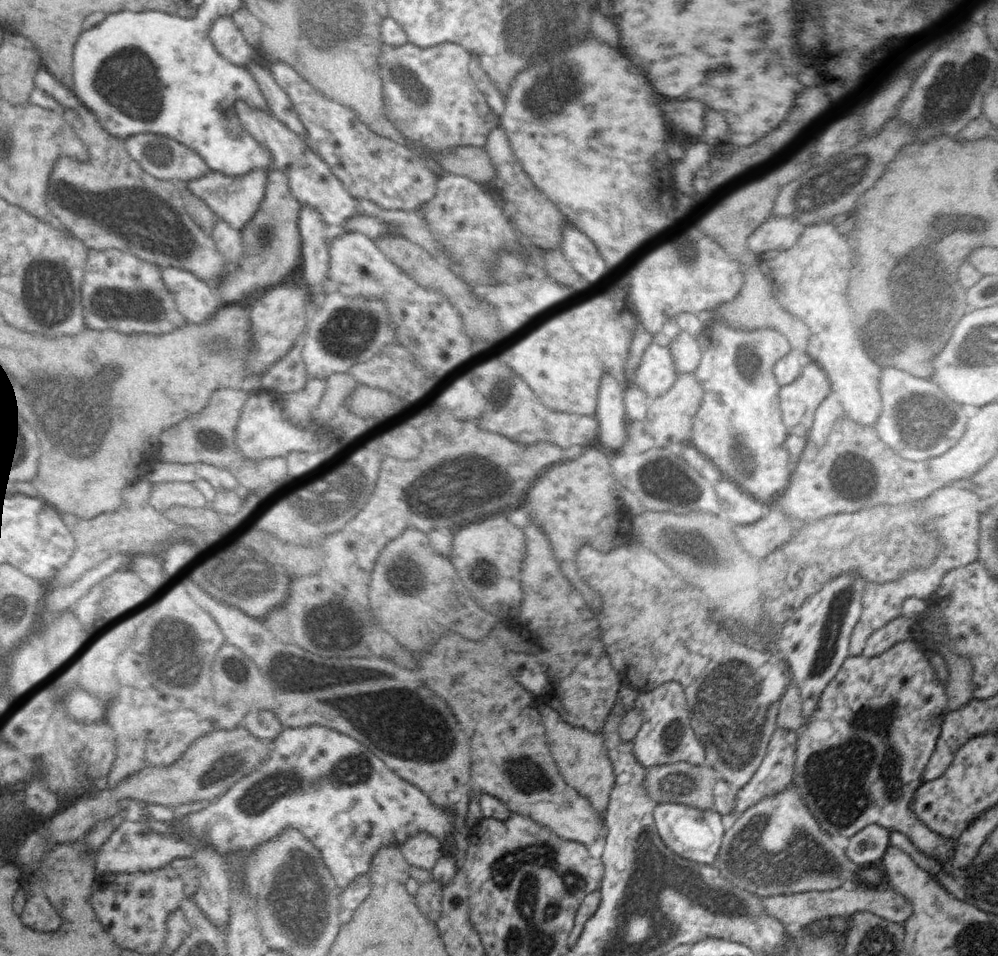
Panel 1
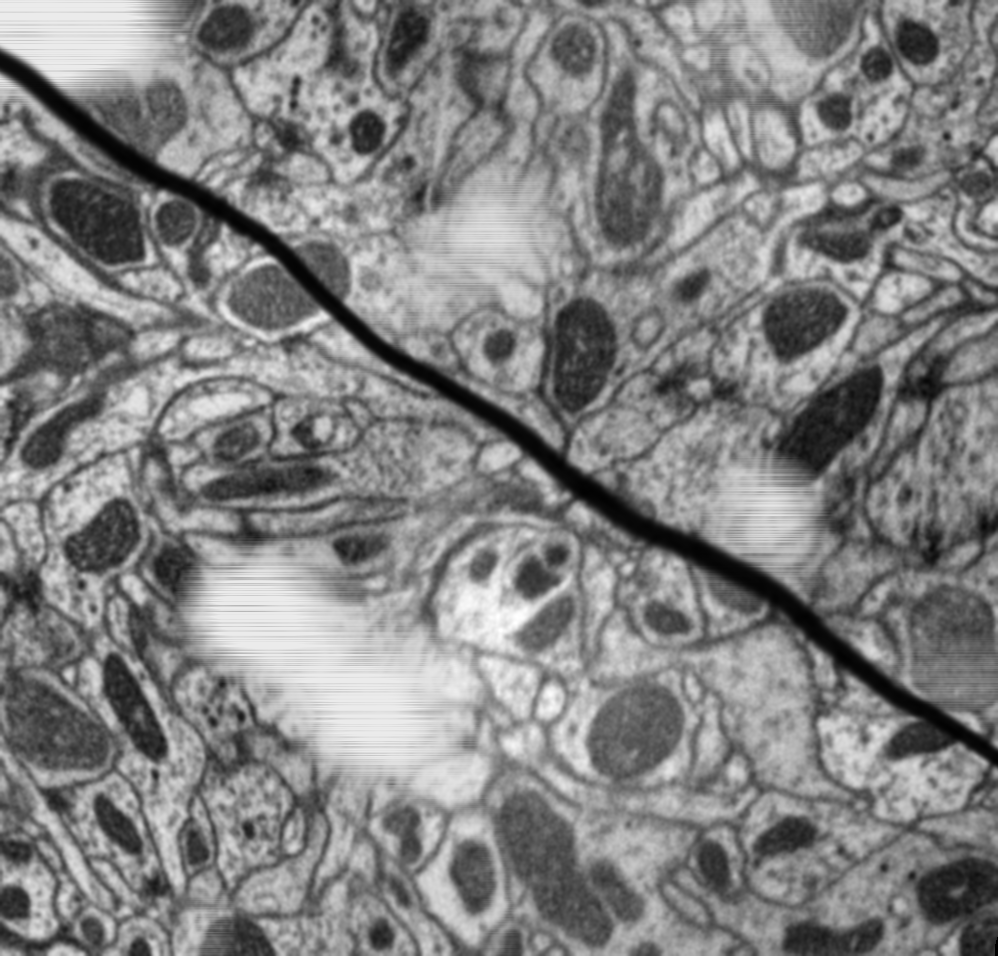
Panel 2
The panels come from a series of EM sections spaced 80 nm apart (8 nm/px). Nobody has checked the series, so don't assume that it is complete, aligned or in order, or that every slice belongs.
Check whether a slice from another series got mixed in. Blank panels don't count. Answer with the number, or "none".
none

